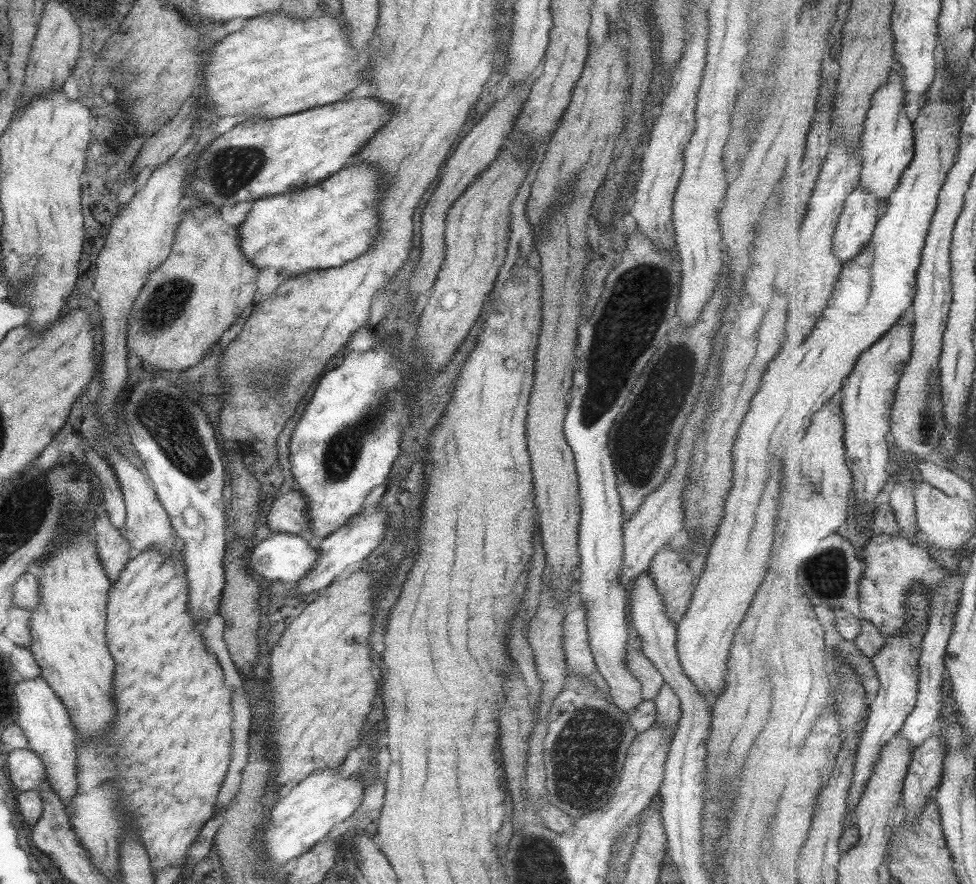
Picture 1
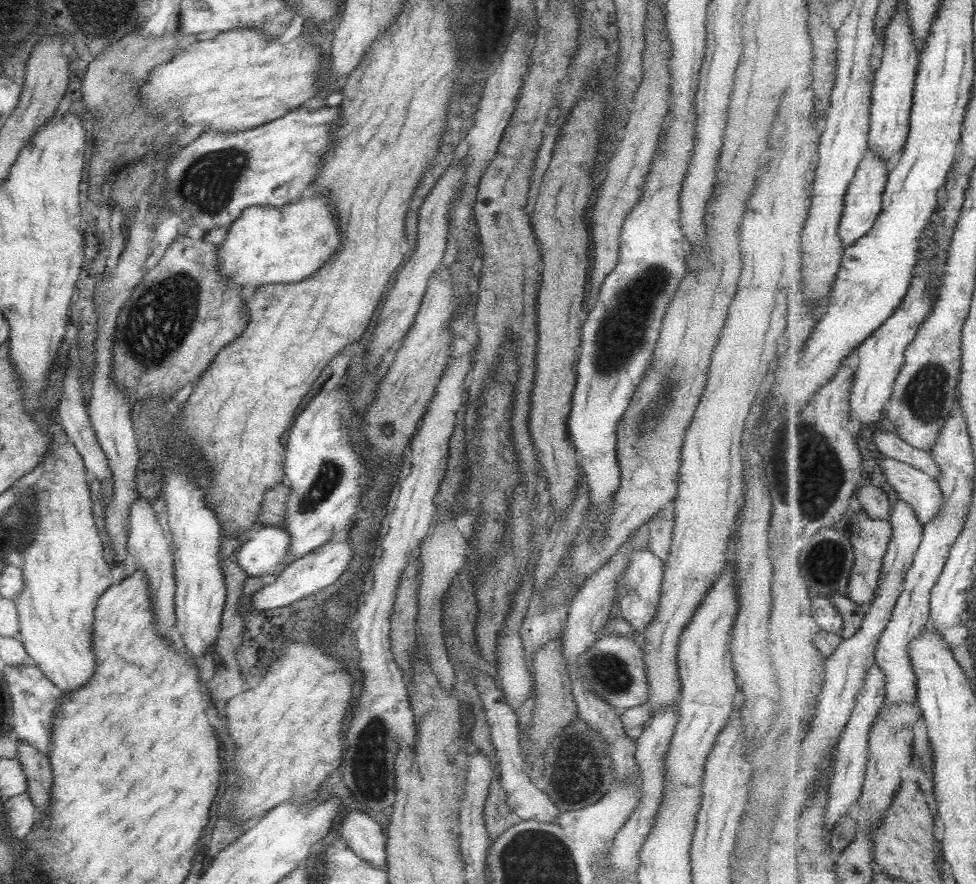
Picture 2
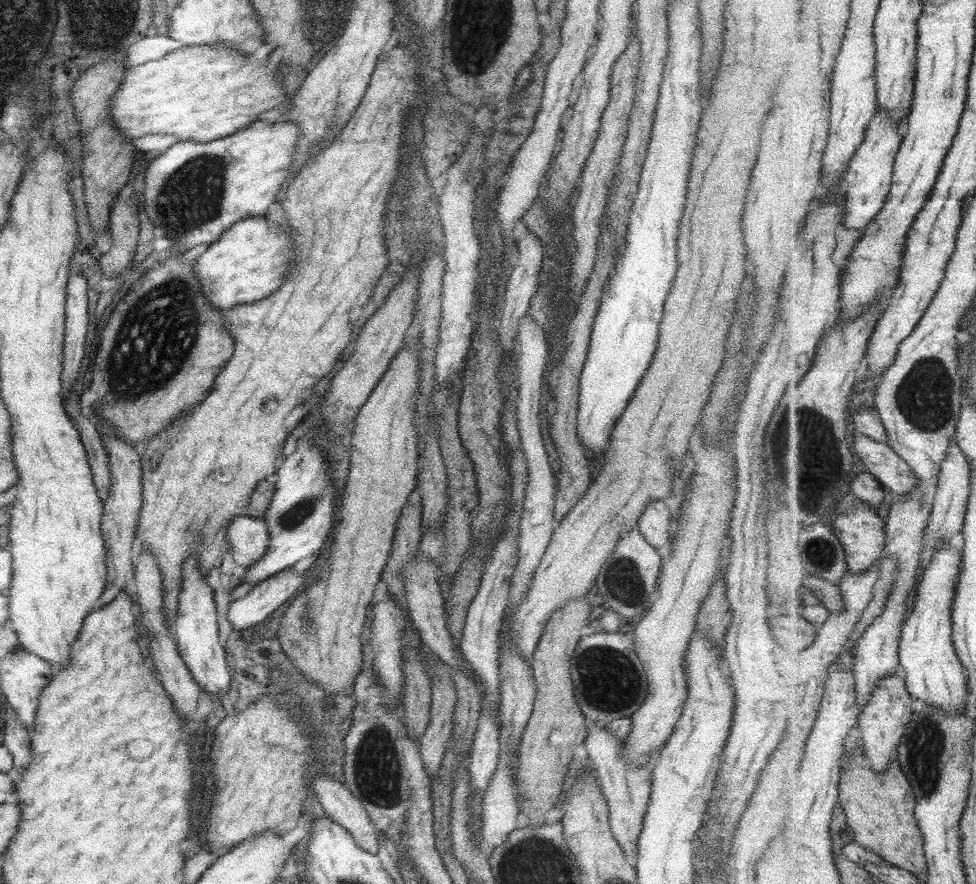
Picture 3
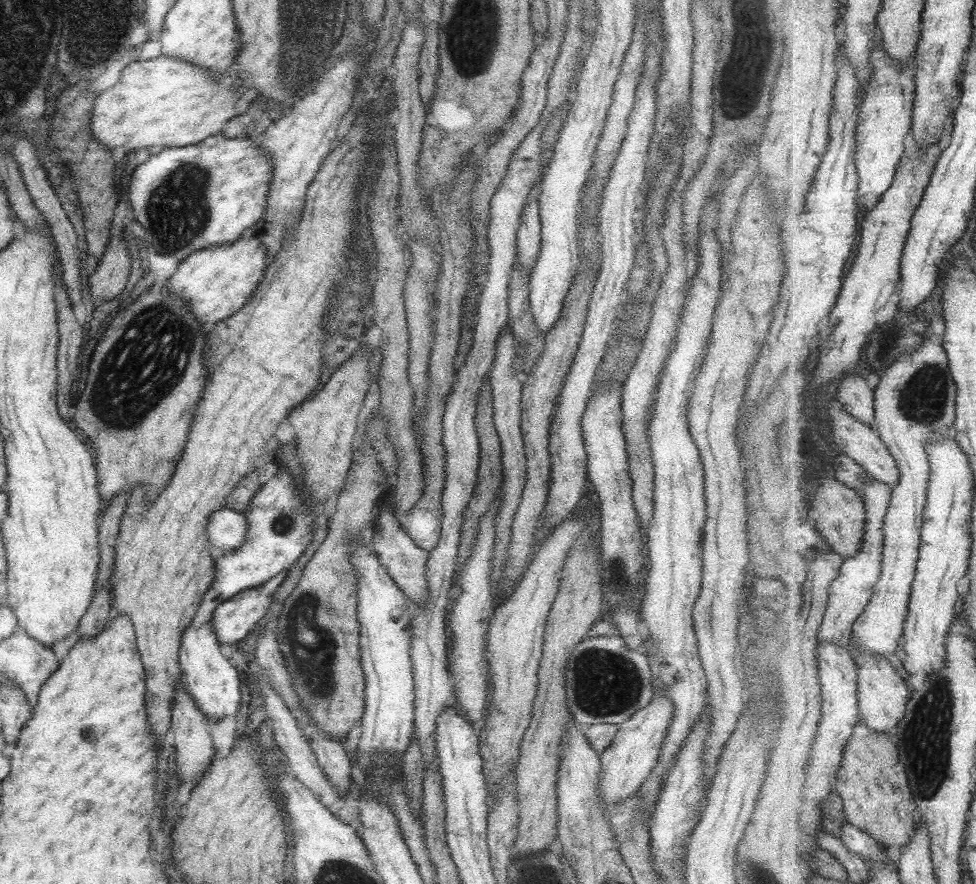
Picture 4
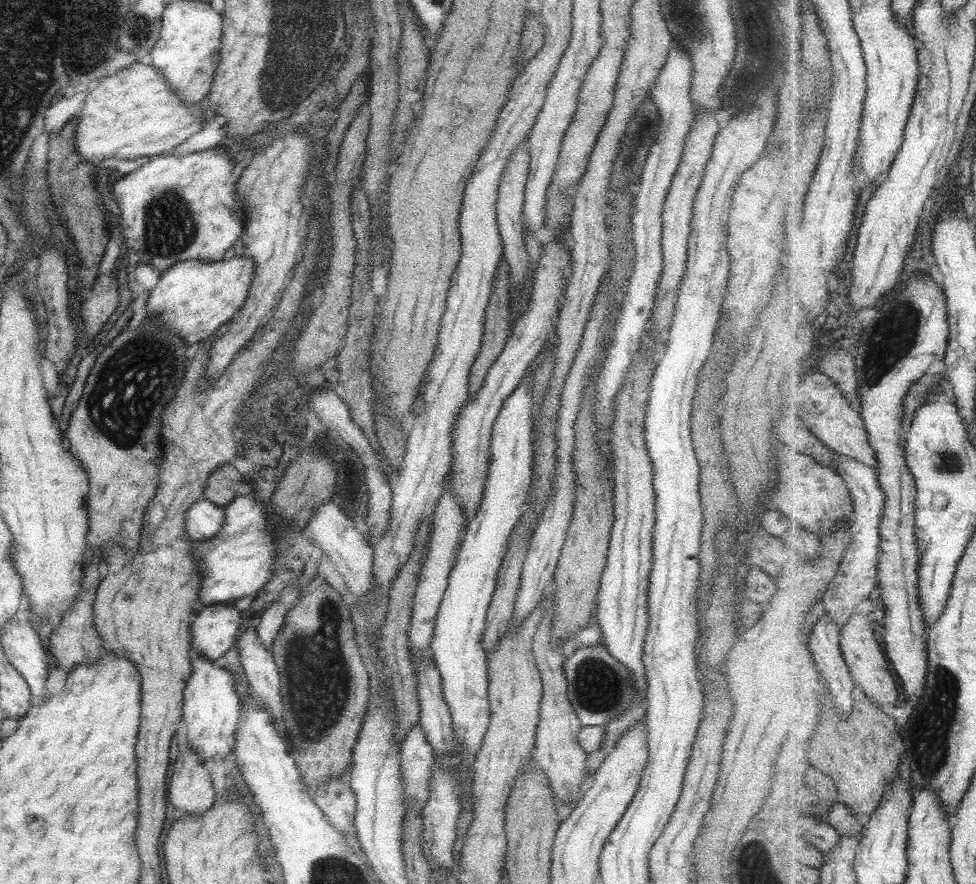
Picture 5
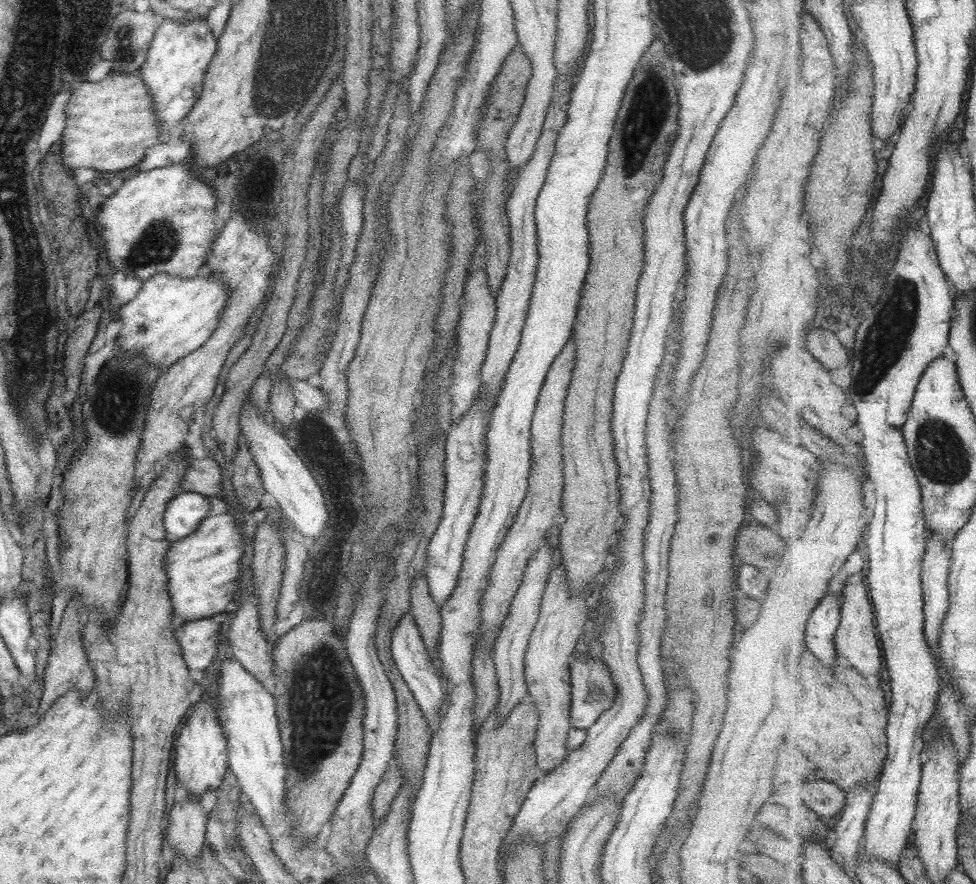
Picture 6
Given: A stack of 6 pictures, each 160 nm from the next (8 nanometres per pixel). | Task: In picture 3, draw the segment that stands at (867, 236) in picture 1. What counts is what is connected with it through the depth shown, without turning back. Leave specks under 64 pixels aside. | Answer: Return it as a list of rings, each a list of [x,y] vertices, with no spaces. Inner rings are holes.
[[[878,105],[875,116],[868,124],[865,140],[848,164],[843,184],[843,222],[851,230],[863,231],[884,210],[893,184],[896,156],[904,144],[905,122],[894,121],[888,110]]]

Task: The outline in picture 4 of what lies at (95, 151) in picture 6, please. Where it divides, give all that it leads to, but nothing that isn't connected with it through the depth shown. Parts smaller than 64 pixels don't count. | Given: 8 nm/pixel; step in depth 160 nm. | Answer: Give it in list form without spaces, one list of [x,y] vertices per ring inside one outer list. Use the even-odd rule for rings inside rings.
[[[170,56],[131,61],[121,69],[115,84],[94,96],[89,119],[90,136],[105,148],[117,150],[197,144],[218,134],[225,122],[237,115],[233,105],[241,94],[236,92],[235,82],[219,89],[220,82],[214,80],[206,68]]]

